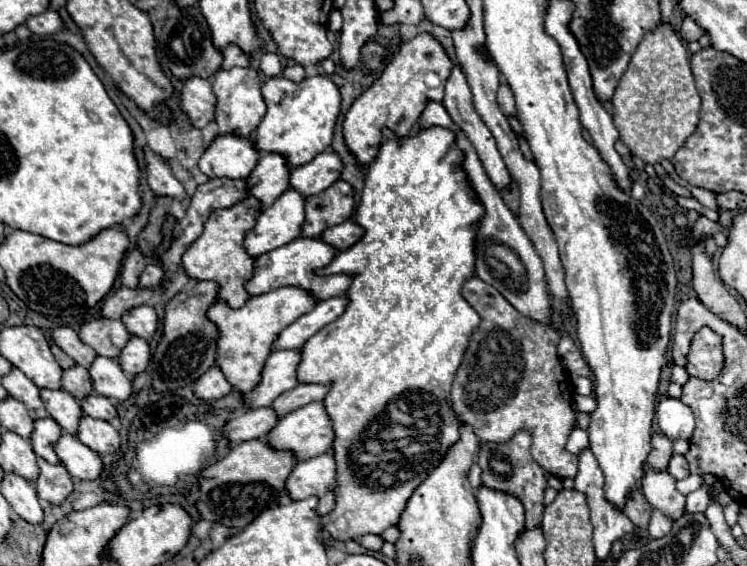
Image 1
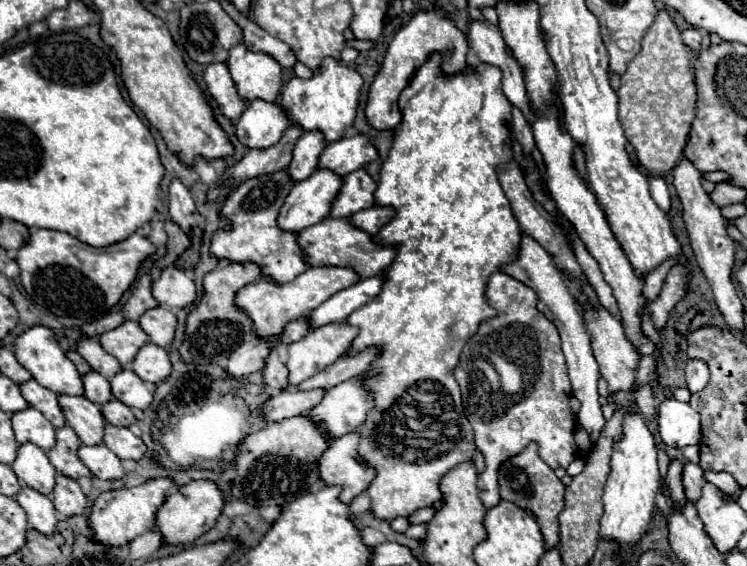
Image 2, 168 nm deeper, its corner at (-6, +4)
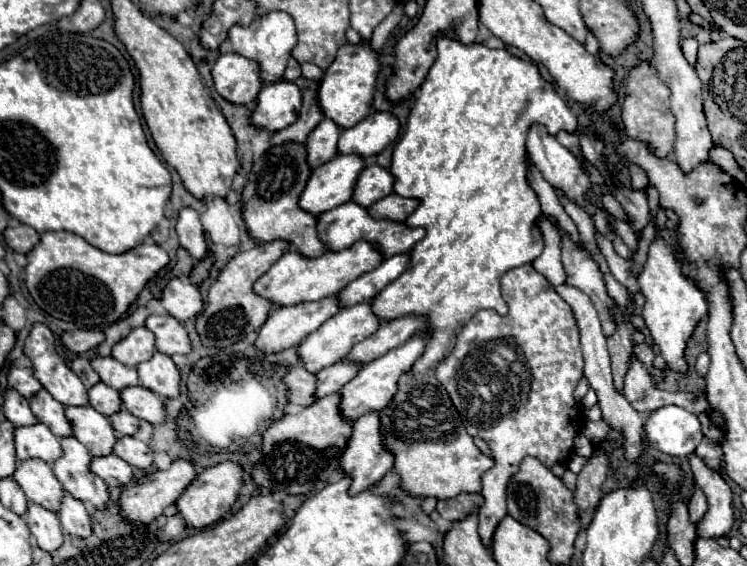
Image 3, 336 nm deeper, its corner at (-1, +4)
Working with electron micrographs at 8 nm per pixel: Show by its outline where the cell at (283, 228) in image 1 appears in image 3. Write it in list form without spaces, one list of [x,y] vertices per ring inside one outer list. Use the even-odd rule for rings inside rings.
[[[337,155],[323,167],[313,169],[299,197],[299,207],[309,215],[321,215],[347,203],[363,167],[365,159],[357,155]]]

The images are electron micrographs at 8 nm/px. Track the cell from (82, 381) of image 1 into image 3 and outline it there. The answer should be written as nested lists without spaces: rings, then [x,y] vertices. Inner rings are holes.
[[[97,383],[93,385],[89,391],[89,405],[95,407],[99,413],[103,413],[105,417],[107,415],[113,415],[115,411],[121,409],[121,403],[119,403],[119,393],[115,389],[111,389],[109,385],[105,383]]]

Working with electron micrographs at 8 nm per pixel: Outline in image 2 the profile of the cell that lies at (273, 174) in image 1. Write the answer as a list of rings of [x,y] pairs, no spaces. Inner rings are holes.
[[[306,131],[298,139],[294,147],[294,159],[288,165],[288,173],[294,181],[302,181],[318,169],[320,151],[324,151],[326,145],[328,143],[324,143],[324,135],[320,135],[320,131]]]

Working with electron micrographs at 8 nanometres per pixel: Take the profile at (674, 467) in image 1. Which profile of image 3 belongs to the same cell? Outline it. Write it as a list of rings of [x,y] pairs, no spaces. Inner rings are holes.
[[[695,485],[693,487],[693,495],[689,499],[689,515],[691,515],[691,521],[697,523],[703,517],[703,511],[707,511],[707,501],[705,501],[703,491]]]

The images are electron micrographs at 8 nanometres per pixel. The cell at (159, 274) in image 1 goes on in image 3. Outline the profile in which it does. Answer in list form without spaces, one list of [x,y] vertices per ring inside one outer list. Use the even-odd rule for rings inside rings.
[[[179,275],[169,279],[161,293],[161,305],[169,315],[173,315],[179,321],[197,317],[199,311],[203,311],[203,299],[199,289],[189,281],[187,275]]]

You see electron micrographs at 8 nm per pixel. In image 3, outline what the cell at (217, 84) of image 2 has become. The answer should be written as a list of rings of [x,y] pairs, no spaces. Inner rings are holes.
[[[235,53],[219,55],[211,75],[217,93],[233,105],[249,105],[263,85],[257,75],[257,63]]]

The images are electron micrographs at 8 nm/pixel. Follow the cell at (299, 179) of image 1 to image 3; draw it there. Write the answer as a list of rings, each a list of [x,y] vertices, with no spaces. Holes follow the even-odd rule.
[[[375,113],[355,127],[341,131],[337,149],[341,155],[359,155],[363,159],[379,155],[399,133],[399,121],[389,113]]]

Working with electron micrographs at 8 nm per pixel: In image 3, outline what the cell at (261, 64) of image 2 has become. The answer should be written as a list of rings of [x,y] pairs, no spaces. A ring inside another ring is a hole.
[[[273,11],[267,15],[257,15],[249,27],[231,27],[229,31],[229,43],[233,53],[247,57],[251,61],[257,61],[259,65],[259,77],[263,83],[275,83],[283,77],[283,71],[287,67],[287,59],[291,55],[291,49],[297,43],[295,37],[295,25],[291,15],[283,11]]]

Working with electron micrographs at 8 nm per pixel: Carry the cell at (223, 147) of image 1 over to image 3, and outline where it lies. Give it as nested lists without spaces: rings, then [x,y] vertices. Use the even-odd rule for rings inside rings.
[[[287,81],[267,83],[257,95],[249,123],[257,129],[277,133],[295,123],[297,109],[301,109],[301,91],[297,85]]]

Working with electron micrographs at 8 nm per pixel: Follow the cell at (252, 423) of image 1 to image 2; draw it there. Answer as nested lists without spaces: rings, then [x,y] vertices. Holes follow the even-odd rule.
[[[320,389],[320,391],[284,391],[284,393],[272,397],[268,403],[264,403],[262,413],[266,415],[268,421],[282,421],[288,417],[304,415],[312,407],[316,407],[316,403],[320,403],[320,399],[324,397],[324,391],[326,389]]]

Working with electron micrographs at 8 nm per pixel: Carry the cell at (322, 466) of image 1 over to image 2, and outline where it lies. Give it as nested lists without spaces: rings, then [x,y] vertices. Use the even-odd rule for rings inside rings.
[[[348,433],[330,443],[320,459],[320,477],[326,485],[340,485],[340,501],[350,503],[356,495],[368,489],[376,471],[358,455],[360,433]]]

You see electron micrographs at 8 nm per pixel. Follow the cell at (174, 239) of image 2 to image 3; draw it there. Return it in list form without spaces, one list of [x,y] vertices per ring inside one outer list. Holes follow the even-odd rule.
[[[179,247],[179,249],[177,249],[177,263],[175,263],[173,269],[167,271],[163,277],[167,277],[167,275],[189,275],[191,267],[193,267],[193,261],[191,261],[189,253],[187,253],[183,247]]]

